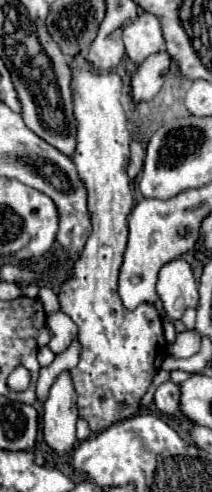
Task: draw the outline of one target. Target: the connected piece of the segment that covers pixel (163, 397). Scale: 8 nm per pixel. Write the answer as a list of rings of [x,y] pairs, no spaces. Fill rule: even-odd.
[[[171,381],[159,385],[155,389],[155,395],[153,395],[153,403],[157,405],[157,409],[161,413],[167,413],[167,415],[177,415],[181,417],[179,413],[179,387]]]

